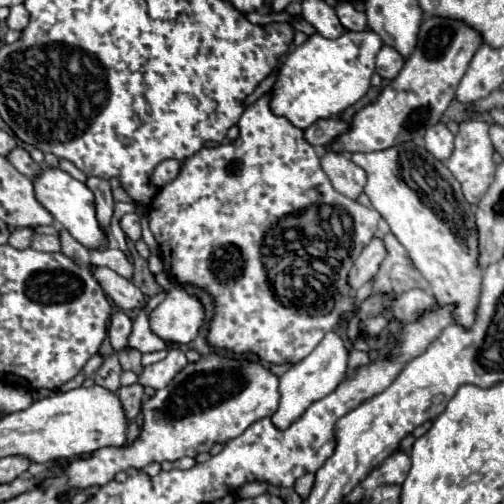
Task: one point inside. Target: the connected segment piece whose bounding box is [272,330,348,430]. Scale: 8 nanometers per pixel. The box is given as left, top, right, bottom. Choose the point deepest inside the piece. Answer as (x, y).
(319, 373)

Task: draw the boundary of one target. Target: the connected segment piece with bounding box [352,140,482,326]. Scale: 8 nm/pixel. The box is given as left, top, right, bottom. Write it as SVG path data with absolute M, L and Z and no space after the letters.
M402 142L400 146L392 146L380 152L352 154L352 162L364 168L368 174L368 184L364 192L368 194L372 206L382 214L382 218L388 222L392 234L398 238L398 242L408 250L414 266L424 274L424 278L430 282L432 294L438 304L456 304L454 308L454 320L462 326L472 326L474 322L474 310L480 296L480 282L482 282L482 270L476 266L476 254L478 254L478 232L474 224L474 214L470 210L470 204L466 202L460 184L456 178L452 178L450 170L434 158L426 148L418 146L416 142Z

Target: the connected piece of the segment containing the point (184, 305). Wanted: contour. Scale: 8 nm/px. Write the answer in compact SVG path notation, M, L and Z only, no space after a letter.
M168 272L158 274L156 282L166 290L166 300L148 316L152 332L174 344L190 344L204 324L202 302L188 294Z

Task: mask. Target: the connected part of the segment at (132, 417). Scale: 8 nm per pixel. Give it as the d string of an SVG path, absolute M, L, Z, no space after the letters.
M132 384L132 386L122 386L118 390L118 398L122 402L124 414L128 418L128 422L140 422L138 414L140 414L140 404L144 400L144 388L140 384Z

